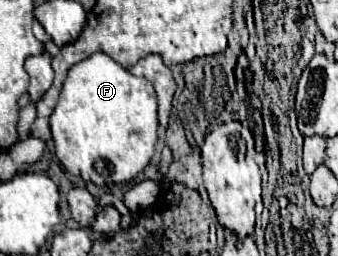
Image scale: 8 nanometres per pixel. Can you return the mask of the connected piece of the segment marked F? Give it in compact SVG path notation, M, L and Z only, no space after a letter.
M95 53L79 63L75 63L67 79L63 83L59 103L51 113L51 133L55 141L55 155L61 165L71 173L79 175L85 181L95 181L101 177L109 183L125 183L131 181L139 171L147 167L155 153L157 143L157 95L153 85L143 79L131 75L119 63L115 63L105 53Z

